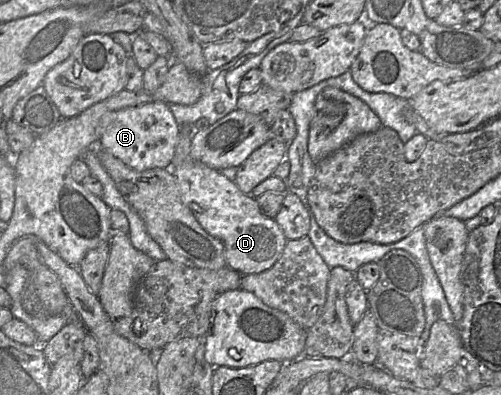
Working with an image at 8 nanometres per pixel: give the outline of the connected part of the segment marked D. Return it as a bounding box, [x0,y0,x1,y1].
[170,125,287,275]

